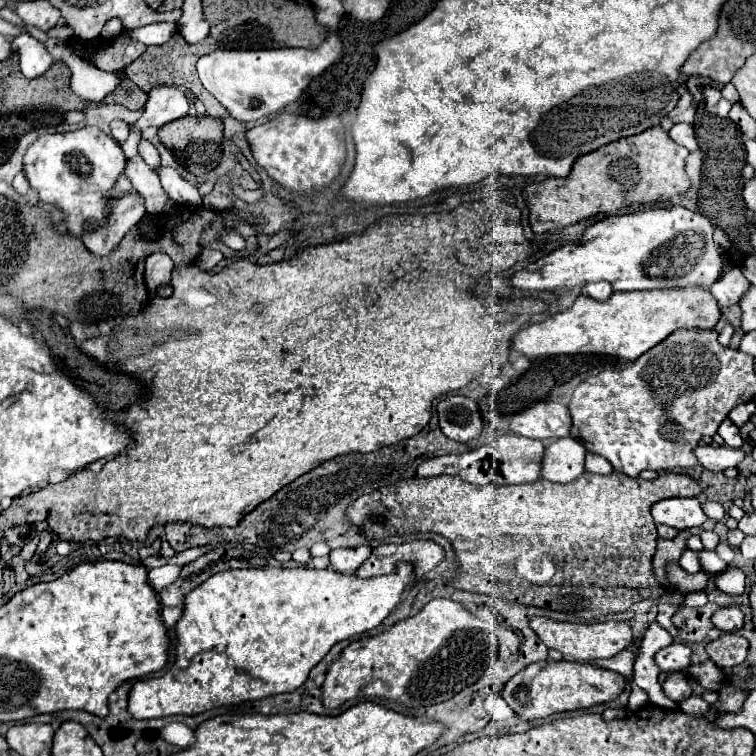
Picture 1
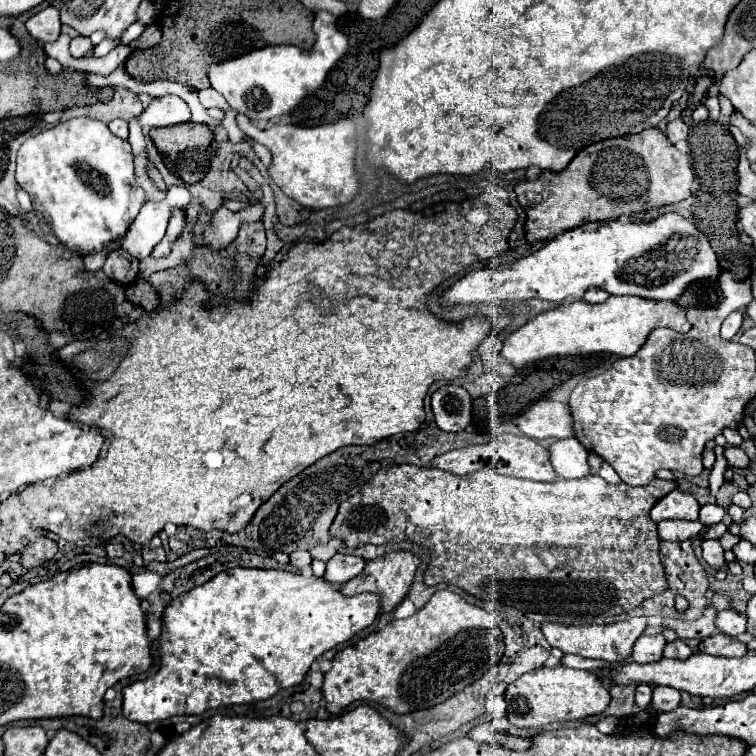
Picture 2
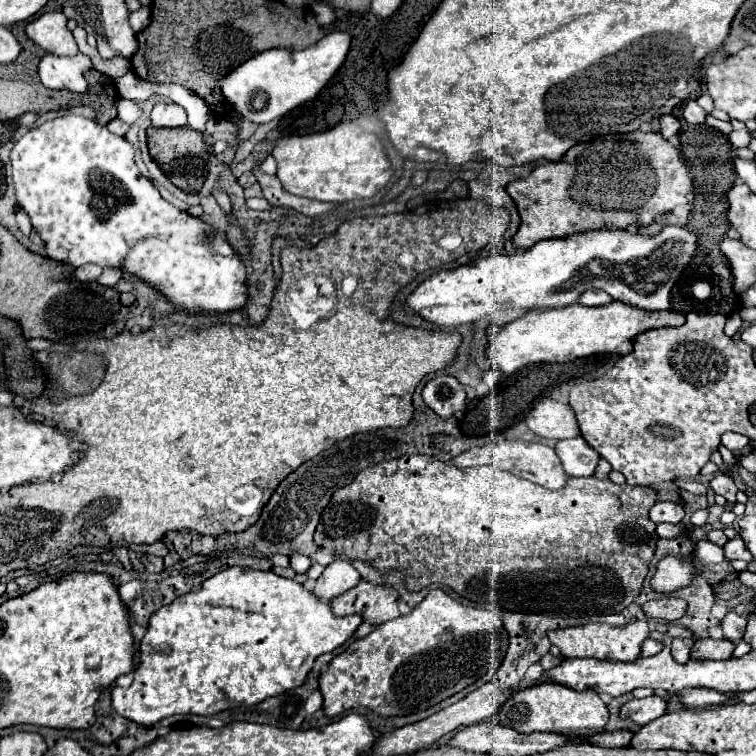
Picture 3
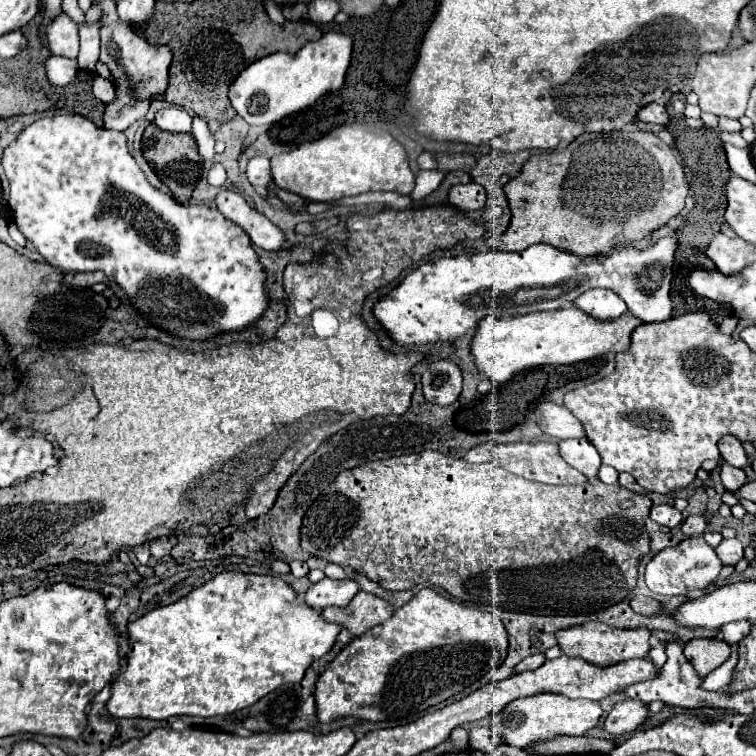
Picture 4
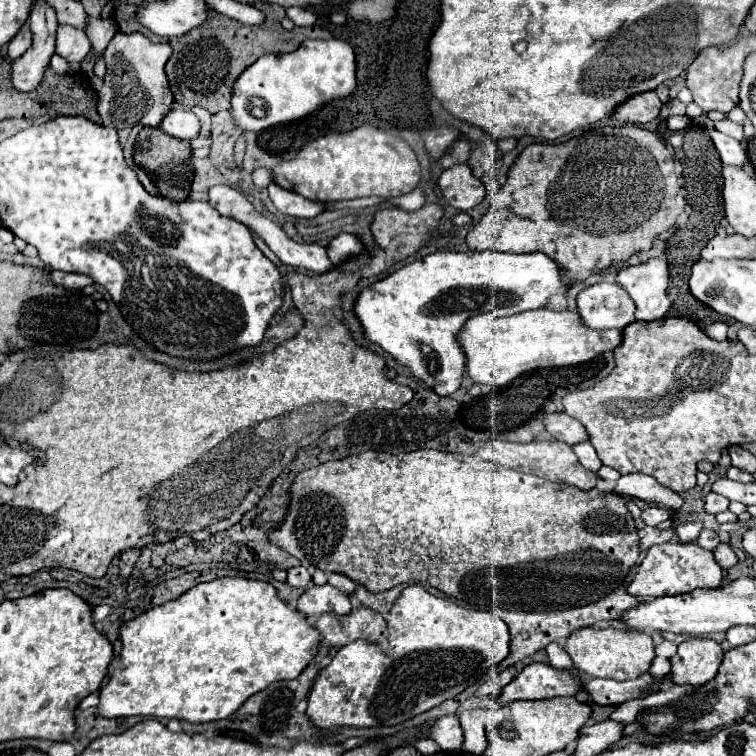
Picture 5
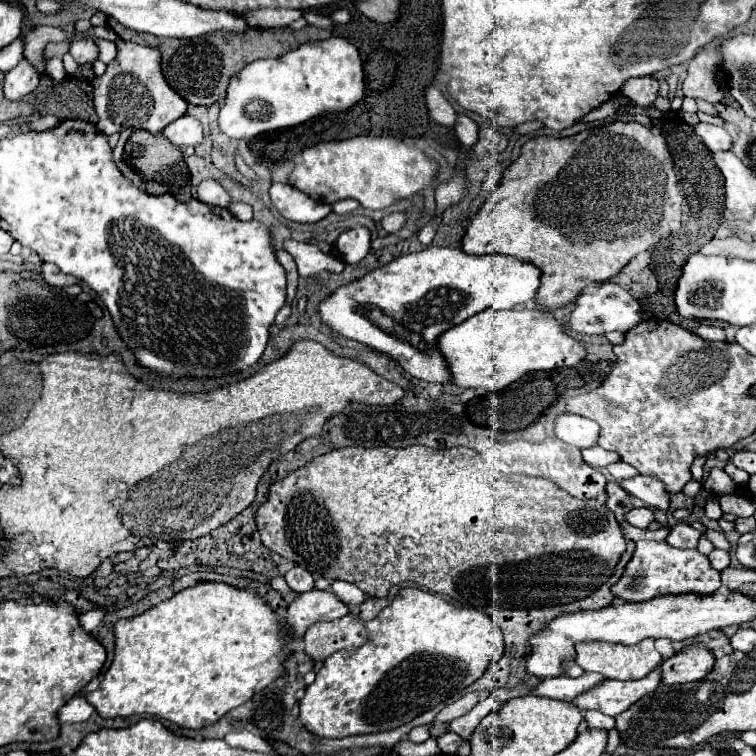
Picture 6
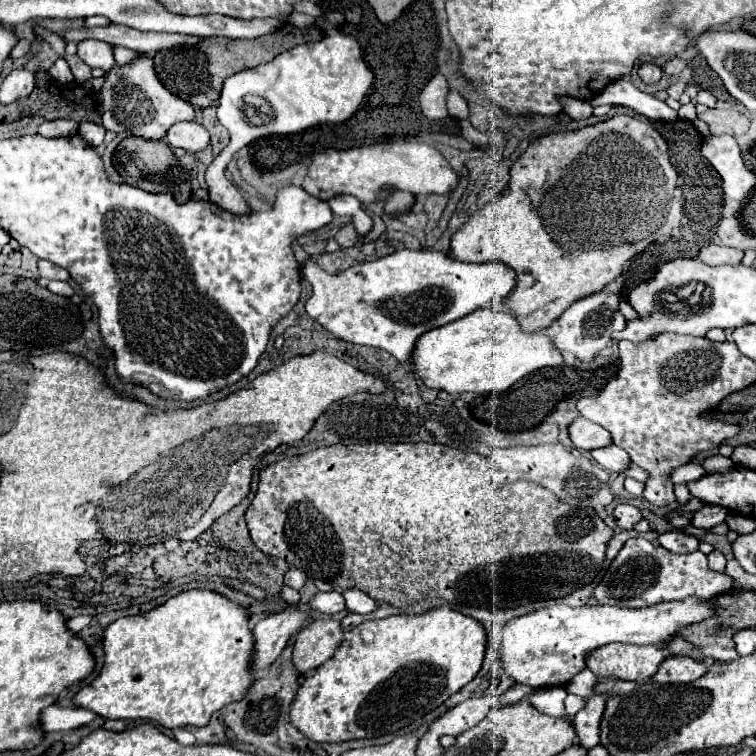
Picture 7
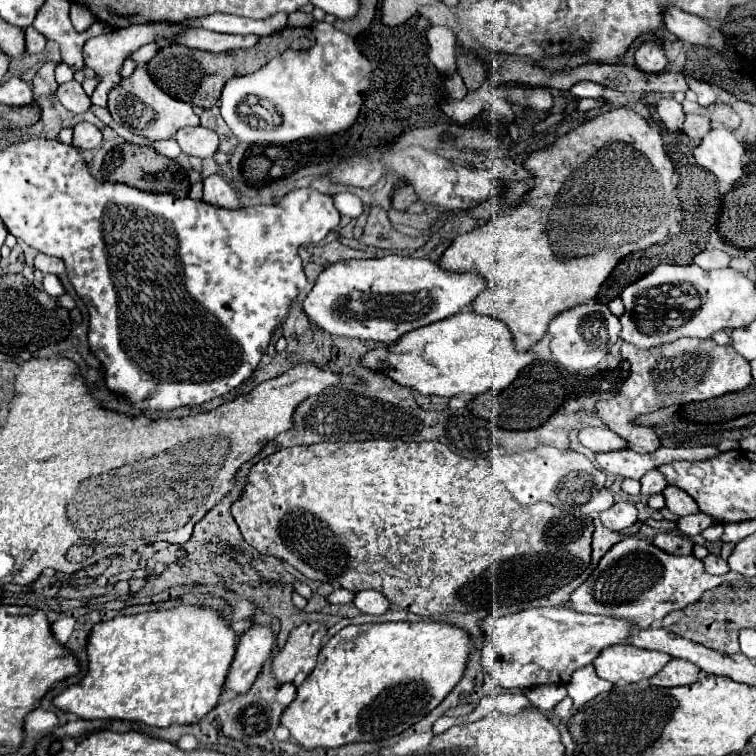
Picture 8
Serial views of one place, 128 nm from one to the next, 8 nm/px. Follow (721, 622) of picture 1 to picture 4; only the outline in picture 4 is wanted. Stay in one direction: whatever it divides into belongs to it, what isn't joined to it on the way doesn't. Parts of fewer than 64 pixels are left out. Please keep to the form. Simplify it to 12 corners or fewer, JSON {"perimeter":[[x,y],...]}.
{"perimeter":[[750,622],[724,624],[724,642],[734,646],[748,636]]}

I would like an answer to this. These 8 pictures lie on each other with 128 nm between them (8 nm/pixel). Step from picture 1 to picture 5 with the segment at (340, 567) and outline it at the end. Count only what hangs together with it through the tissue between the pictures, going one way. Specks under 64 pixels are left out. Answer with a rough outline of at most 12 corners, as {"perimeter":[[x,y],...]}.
{"perimeter":[[330,584],[306,590],[298,610],[308,618],[324,612],[344,616],[350,594]]}

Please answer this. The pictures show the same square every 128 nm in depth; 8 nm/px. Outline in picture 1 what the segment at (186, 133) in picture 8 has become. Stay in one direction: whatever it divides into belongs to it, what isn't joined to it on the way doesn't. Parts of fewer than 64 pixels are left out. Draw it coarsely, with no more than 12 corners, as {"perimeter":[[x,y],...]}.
{"perimeter":[[154,86],[144,112],[122,144],[126,160],[136,155],[138,134],[188,114],[176,86]]}

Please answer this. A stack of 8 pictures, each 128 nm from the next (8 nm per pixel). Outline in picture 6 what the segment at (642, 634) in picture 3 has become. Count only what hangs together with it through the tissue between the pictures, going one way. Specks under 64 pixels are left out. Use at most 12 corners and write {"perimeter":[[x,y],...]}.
{"perimeter":[[654,640],[634,646],[584,642],[576,660],[584,672],[640,680],[662,656]]}

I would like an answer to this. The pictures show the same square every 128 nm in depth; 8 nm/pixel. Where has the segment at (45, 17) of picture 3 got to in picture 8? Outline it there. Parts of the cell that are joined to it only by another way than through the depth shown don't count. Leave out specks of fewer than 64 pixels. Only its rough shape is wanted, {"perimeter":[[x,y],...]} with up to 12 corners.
{"perimeter":[[138,24],[90,38],[84,64],[100,76],[92,104],[106,106],[126,56],[180,24]]}

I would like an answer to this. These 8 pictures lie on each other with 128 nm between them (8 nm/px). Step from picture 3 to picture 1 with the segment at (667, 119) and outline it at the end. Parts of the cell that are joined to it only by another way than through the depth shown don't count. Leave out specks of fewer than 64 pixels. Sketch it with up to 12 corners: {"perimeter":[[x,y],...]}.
{"perimeter":[[676,124],[668,134],[688,150],[700,148],[694,124]]}

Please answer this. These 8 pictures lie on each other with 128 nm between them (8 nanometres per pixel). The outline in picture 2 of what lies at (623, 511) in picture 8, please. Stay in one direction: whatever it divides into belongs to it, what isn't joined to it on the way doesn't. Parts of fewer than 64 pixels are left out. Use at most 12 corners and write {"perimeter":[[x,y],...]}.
{"perimeter":[[674,490],[650,510],[654,522],[698,520],[692,494]]}

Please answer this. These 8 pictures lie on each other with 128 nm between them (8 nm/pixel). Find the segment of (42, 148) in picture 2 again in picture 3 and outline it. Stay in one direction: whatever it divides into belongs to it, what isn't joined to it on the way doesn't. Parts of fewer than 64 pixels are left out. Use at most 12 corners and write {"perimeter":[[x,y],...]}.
{"perimeter":[[84,116],[12,148],[46,254],[148,280],[188,312],[246,304],[222,236]]}

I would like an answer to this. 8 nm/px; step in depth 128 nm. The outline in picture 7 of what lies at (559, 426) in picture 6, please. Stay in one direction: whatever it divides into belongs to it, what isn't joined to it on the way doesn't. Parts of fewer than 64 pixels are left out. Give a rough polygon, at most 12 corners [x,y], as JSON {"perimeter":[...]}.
{"perimeter":[[576,418],[568,426],[578,450],[612,444],[610,434],[596,422]]}

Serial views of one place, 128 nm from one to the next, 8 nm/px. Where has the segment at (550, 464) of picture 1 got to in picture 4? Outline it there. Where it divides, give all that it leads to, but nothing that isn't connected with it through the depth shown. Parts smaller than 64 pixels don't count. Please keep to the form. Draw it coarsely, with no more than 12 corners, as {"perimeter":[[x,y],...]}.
{"perimeter":[[588,438],[562,440],[560,456],[588,480],[602,460]]}

